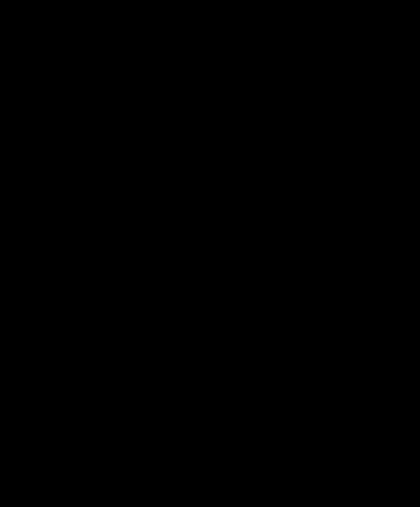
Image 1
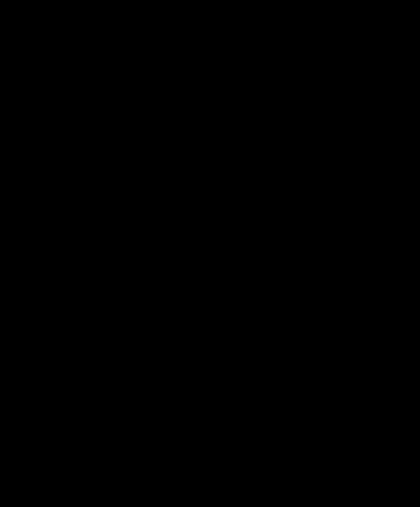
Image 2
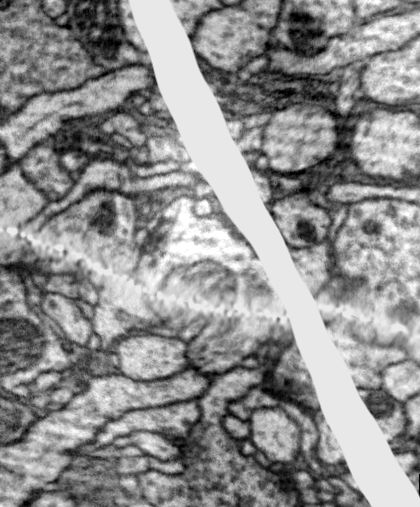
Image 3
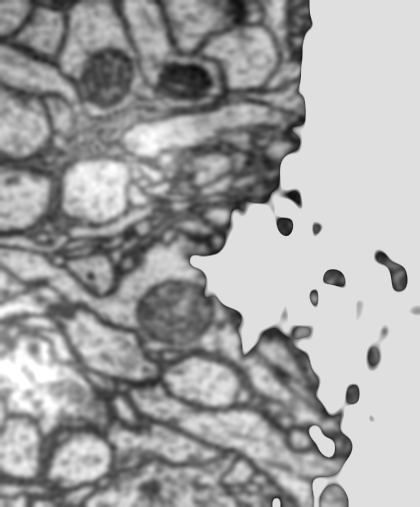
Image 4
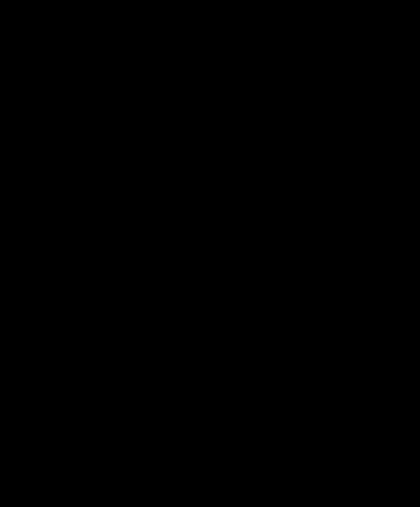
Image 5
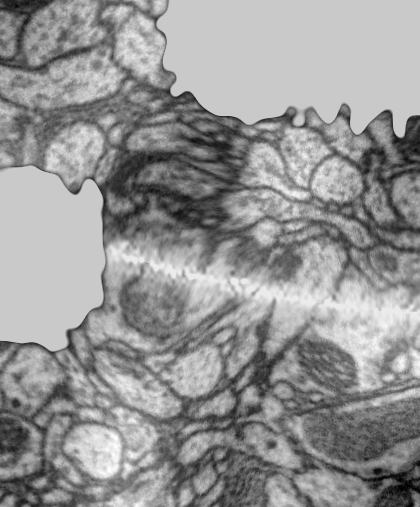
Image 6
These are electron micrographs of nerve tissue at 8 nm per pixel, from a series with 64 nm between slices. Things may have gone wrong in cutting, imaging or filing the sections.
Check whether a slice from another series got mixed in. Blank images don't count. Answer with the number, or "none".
none

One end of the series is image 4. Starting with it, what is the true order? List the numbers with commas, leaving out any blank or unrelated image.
4, 3, 6

